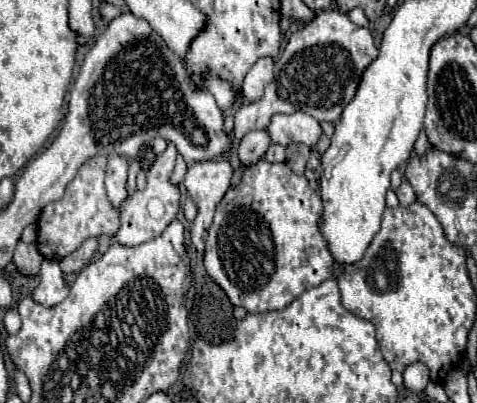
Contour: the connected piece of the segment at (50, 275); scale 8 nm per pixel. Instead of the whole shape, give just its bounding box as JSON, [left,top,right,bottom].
[31,259,69,307]

